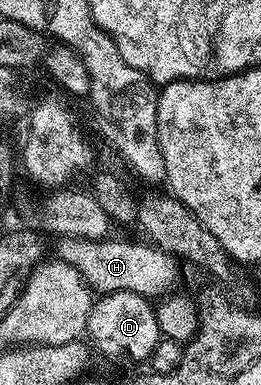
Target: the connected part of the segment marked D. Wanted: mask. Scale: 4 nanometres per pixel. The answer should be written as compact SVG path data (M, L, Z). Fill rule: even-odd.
M121 291L100 296L89 311L86 340L96 345L107 357L127 357L131 361L146 362L153 347L161 339L152 302L140 293Z

